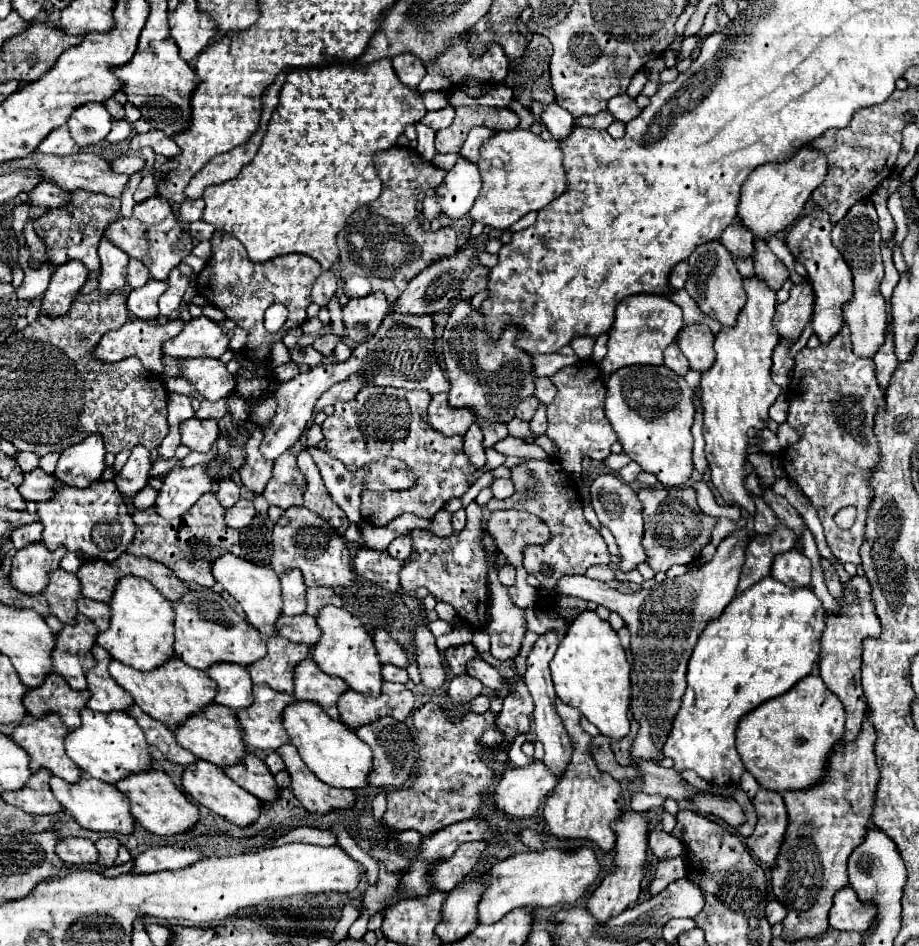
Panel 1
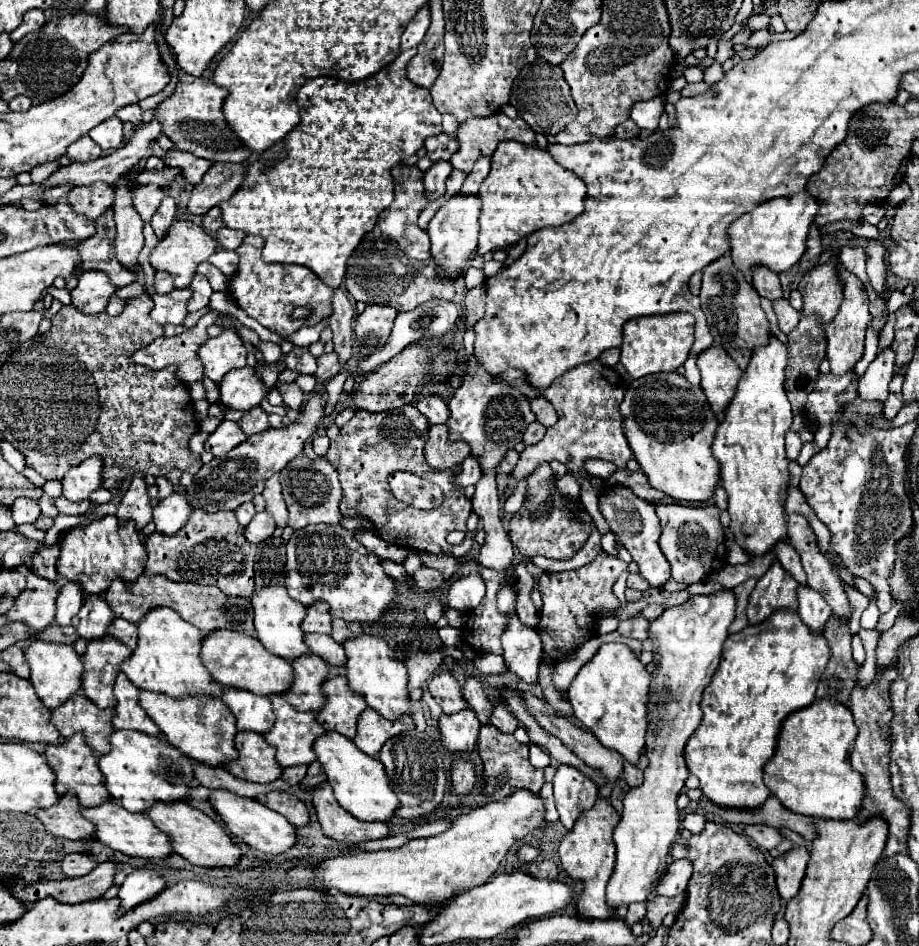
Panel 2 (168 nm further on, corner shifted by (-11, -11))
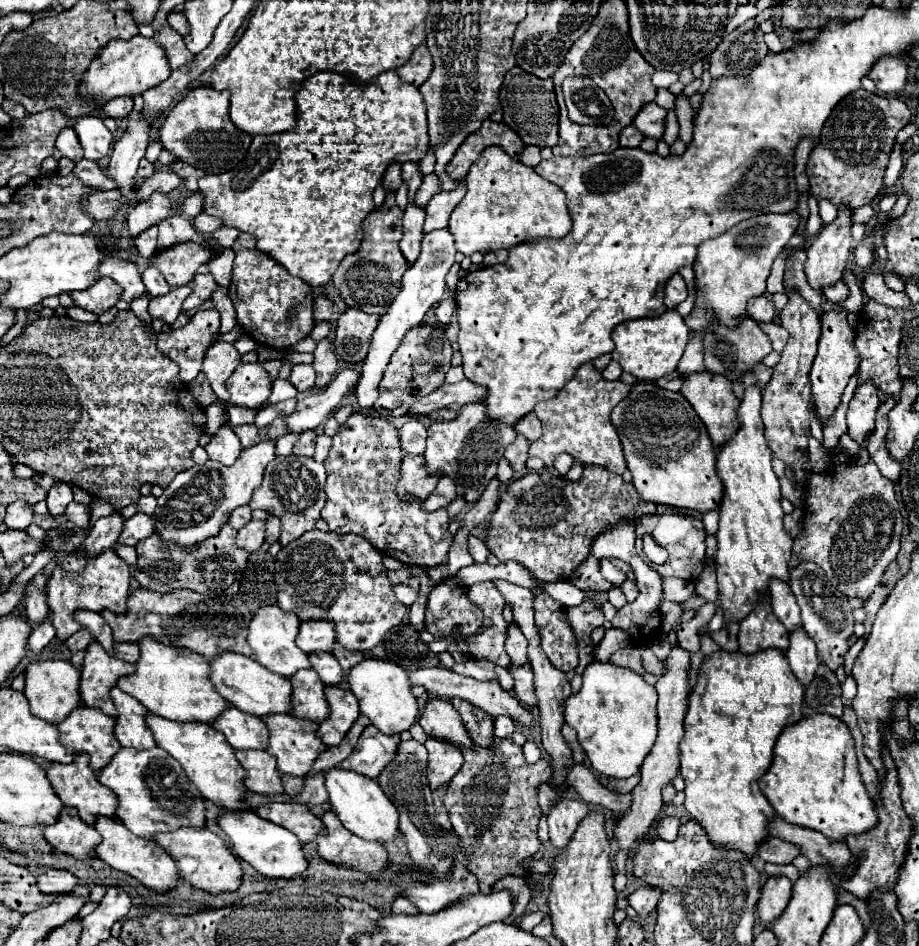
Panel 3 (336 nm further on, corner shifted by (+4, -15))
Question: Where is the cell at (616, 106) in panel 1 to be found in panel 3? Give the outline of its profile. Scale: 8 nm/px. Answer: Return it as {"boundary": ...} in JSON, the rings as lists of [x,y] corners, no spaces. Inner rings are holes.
{"boundary":[[[646,103],[634,117],[632,125],[646,137],[660,139],[664,133],[664,119],[666,119],[666,109],[658,107],[656,103]]]}

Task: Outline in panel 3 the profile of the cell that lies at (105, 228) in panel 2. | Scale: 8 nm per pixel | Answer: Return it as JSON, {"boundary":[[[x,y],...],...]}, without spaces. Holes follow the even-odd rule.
{"boundary":[[[106,255],[98,265],[98,273],[114,279],[122,287],[122,295],[120,295],[122,301],[132,301],[134,297],[146,295],[144,283],[140,279],[140,271],[132,261],[124,261],[116,255]]]}

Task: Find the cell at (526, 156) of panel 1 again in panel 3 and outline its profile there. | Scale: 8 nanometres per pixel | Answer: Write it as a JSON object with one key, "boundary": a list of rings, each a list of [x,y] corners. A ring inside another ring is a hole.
{"boundary":[[[498,145],[480,153],[480,159],[466,175],[466,185],[468,191],[452,211],[448,225],[456,239],[456,249],[462,255],[510,249],[522,241],[564,237],[570,231],[564,191],[558,185],[544,181],[532,167],[512,159]]]}

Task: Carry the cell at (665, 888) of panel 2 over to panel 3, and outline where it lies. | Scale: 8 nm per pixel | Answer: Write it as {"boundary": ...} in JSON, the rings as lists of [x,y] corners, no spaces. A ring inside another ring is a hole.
{"boundary":[[[644,885],[644,887],[638,887],[634,893],[630,893],[628,903],[636,909],[636,913],[640,917],[648,917],[656,909],[656,905],[660,901],[660,895],[664,895],[664,891],[660,887]]]}

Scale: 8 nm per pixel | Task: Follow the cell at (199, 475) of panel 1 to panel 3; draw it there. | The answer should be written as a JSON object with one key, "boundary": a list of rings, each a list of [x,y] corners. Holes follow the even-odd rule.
{"boundary":[[[136,513],[134,517],[126,519],[124,531],[122,531],[118,541],[124,543],[124,545],[136,545],[140,539],[146,539],[146,537],[150,537],[154,533],[154,525],[156,525],[154,515]]]}

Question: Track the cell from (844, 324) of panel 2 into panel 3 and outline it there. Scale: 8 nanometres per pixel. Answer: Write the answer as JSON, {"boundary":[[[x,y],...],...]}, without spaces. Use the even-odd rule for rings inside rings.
{"boundary":[[[840,307],[834,311],[826,311],[820,319],[822,335],[818,341],[818,355],[816,355],[812,371],[810,371],[810,383],[812,383],[814,405],[816,405],[816,411],[818,411],[818,417],[822,423],[838,407],[842,391],[846,389],[846,383],[848,383],[850,375],[858,369],[858,361],[860,361],[856,355],[856,347],[854,347],[854,331],[848,325],[846,317],[848,317],[848,311],[844,307]]]}

